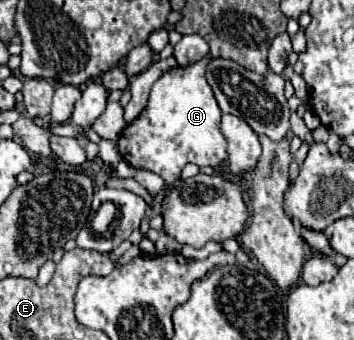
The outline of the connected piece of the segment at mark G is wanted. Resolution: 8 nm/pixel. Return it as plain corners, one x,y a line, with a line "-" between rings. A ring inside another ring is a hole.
209,57
187,67
175,67
155,81
145,111
123,129
117,141
121,157
131,167
155,171
165,183
177,183
187,163
217,167
227,159
227,139
219,131
221,111
205,79
207,63

